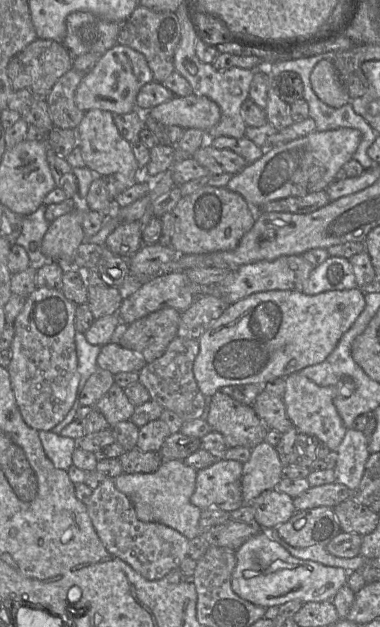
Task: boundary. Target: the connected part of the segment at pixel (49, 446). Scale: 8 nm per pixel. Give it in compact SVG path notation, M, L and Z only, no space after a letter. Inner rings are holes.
M76 400L66 417L58 425L49 431L39 431L43 449L47 457L58 469L67 471L73 464L72 456L77 448L76 441L73 438L62 436L60 433L77 418L77 410L80 406L80 403Z

